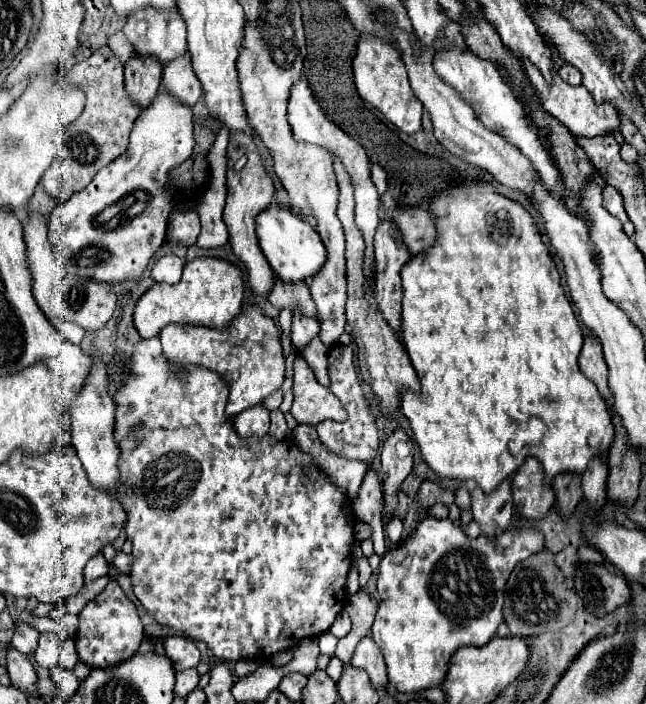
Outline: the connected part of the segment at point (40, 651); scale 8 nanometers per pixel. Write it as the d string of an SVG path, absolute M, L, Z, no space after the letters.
M41 633L39 635L39 645L35 651L35 661L41 667L53 667L59 663L59 653L61 653L61 643L63 639L57 633Z

